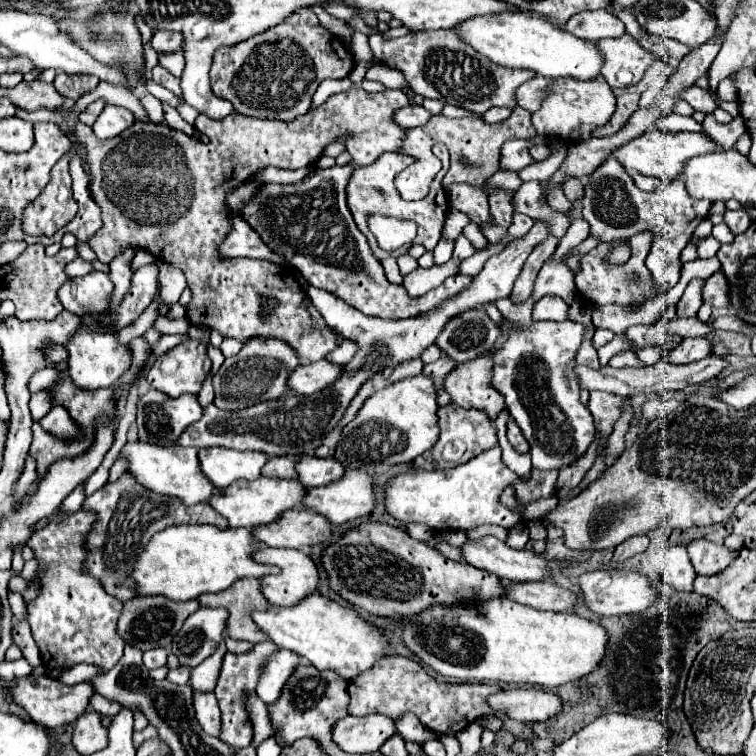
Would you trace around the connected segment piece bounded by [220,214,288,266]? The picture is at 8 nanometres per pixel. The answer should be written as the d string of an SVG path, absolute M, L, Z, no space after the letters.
M236 214L236 224L232 226L232 232L228 234L226 242L220 246L220 254L226 258L228 256L230 258L232 256L234 258L258 258L258 260L276 262L280 266L288 266L288 262L276 252L272 252L268 244L260 238L260 234L256 234L252 226L240 214Z

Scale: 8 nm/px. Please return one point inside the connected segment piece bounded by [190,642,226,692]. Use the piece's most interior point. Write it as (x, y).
(204, 678)

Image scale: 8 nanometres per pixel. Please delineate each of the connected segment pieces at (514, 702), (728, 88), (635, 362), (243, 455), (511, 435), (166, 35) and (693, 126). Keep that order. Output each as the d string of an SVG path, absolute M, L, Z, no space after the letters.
M506 688L502 694L494 694L494 698L490 698L490 704L494 710L502 710L510 718L526 724L544 722L552 716L562 714L564 710L560 696L538 688Z
M726 78L726 80L722 80L722 82L718 84L716 94L718 94L720 100L726 100L726 102L736 100L736 90L734 90L734 84L730 82L730 78Z
M624 350L624 352L616 354L616 356L610 360L610 366L612 366L612 368L628 368L628 366L644 368L644 362L640 362L638 356L636 356L632 350Z
M202 448L198 450L202 470L210 482L228 488L238 480L256 480L262 476L262 468L268 456L262 452L238 452L232 448Z
M512 418L508 420L508 440L510 440L510 444L514 446L516 452L528 452L530 450L526 438L522 436L522 432L518 430L518 426L516 426L516 422Z
M156 30L150 44L158 52L166 50L178 50L182 46L182 34L180 32L168 32L168 30Z
M672 112L667 116L663 116L656 122L656 128L662 132L702 132L702 126L692 118L692 116L684 116Z

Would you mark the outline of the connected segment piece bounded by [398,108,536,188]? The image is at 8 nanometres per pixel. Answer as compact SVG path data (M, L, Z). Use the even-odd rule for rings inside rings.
M514 108L510 118L506 118L504 122L498 124L488 124L484 118L462 118L462 120L454 120L454 118L446 118L442 114L434 115L428 124L418 126L414 130L410 130L410 134L404 138L403 146L398 153L406 154L413 157L422 158L428 150L433 147L436 142L446 144L448 152L450 152L450 170L446 172L442 186L450 186L454 182L470 182L472 186L482 186L484 180L488 180L500 166L500 148L504 142L508 140L516 140L516 138L534 138L536 130L532 126L532 114L524 108ZM460 158L466 158L472 166L464 166L460 164Z

